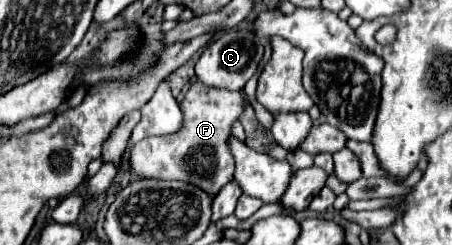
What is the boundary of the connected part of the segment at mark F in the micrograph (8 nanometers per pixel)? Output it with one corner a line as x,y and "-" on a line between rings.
195,82
183,102
179,104
183,112
183,128
177,134
161,138
145,138
131,150
131,168
139,178
155,180
185,180
211,194
217,194
221,186
233,180
235,162
227,148
227,136
231,124
243,112
243,92
227,92
219,88
209,88
201,82

